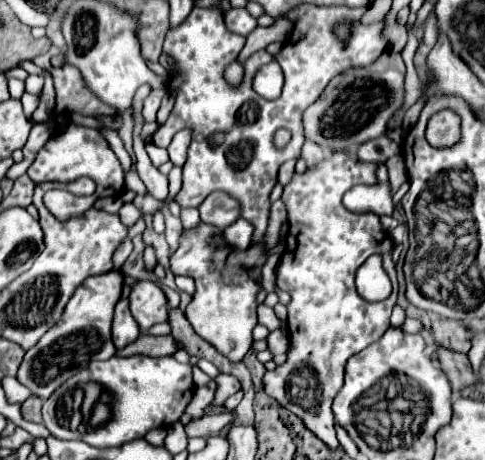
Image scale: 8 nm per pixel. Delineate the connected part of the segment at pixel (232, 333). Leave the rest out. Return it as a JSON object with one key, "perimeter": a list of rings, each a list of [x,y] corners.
{"perimeter":[[[279,199],[271,207],[269,227],[263,235],[261,243],[249,245],[247,249],[229,247],[223,239],[223,229],[211,227],[209,223],[199,223],[193,229],[183,229],[177,251],[171,255],[171,271],[175,275],[189,275],[195,279],[195,295],[185,311],[191,327],[199,337],[209,341],[215,349],[219,349],[231,361],[241,361],[245,353],[251,349],[253,337],[251,331],[257,325],[257,293],[263,289],[263,265],[269,257],[269,251],[279,241],[281,223],[287,219],[285,203]]]}

